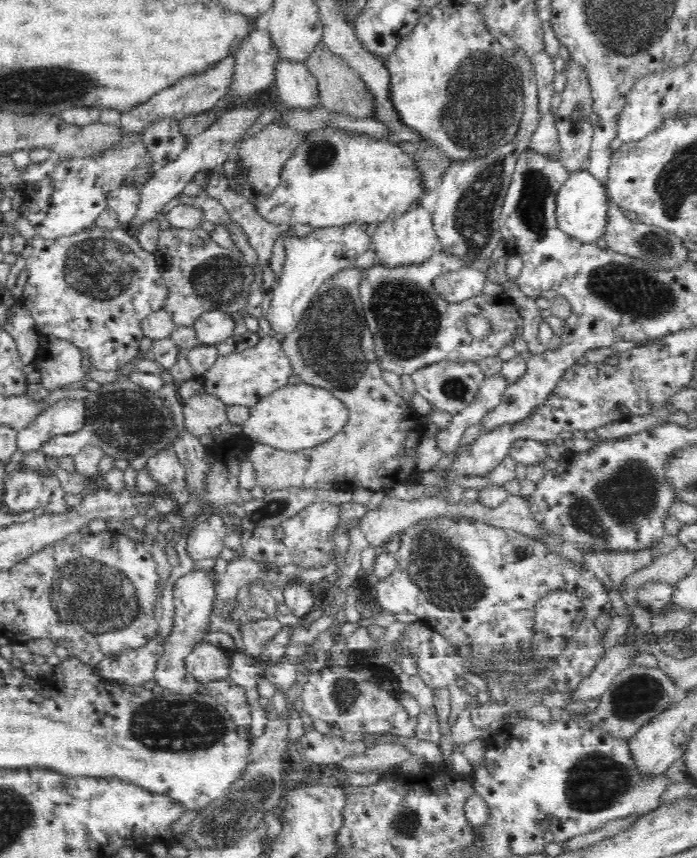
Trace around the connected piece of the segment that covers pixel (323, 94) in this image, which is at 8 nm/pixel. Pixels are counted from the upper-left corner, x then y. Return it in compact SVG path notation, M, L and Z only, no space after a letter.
M323 40L316 46L316 50L310 54L305 64L318 81L322 106L332 112L351 115L355 118L375 118L376 99L368 89L366 81L344 59L335 55Z

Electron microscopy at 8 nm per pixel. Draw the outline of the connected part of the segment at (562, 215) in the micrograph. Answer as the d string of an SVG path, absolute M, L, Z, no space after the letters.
M578 170L570 174L570 178L562 184L557 194L557 226L567 236L582 242L596 244L606 235L609 226L611 199L604 183L587 170Z

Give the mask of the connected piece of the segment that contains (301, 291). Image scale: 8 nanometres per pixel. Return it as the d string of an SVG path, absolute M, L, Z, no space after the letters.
M350 225L348 227L329 227L313 229L304 237L294 234L284 235L286 260L282 266L282 274L278 286L270 290L270 307L262 316L268 320L271 333L282 334L288 337L298 329L302 315L312 303L323 280L333 277L336 272L354 266L357 258L372 247L370 231L366 227Z

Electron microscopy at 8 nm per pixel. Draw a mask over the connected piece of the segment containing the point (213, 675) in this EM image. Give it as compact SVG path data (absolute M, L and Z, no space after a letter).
M204 640L186 656L187 672L198 682L226 680L231 668L230 656L231 652Z

